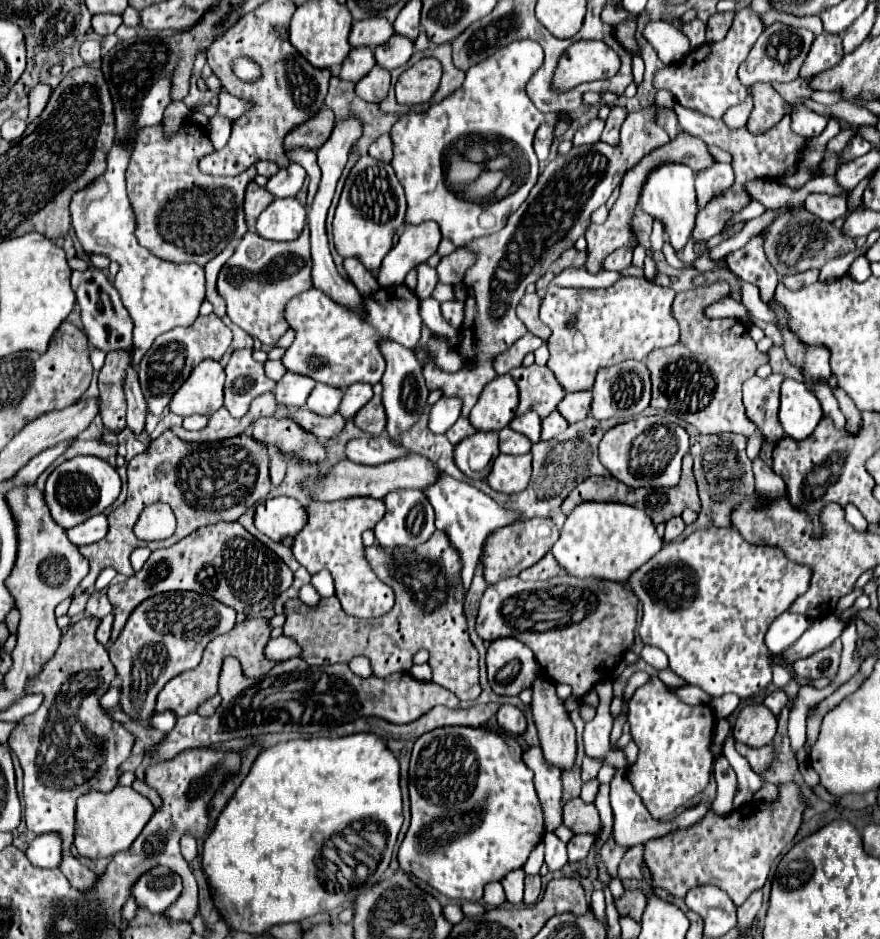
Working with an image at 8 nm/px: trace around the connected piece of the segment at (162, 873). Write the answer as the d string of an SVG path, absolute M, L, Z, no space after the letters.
M157 866L137 880L133 896L141 908L147 908L151 914L161 914L179 898L181 890L183 884L179 874L167 866Z

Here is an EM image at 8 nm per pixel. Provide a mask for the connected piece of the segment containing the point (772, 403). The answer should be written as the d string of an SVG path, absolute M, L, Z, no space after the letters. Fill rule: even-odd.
M771 374L765 380L753 376L743 384L743 404L747 416L757 424L757 432L761 432L771 442L783 438L783 428L777 418L779 388L783 380L783 374Z

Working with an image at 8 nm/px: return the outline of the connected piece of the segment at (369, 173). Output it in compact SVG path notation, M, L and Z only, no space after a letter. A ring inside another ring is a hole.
M369 154L361 156L345 180L345 188L333 218L333 242L335 250L343 258L357 258L371 272L377 272L383 258L391 250L397 226L405 222L407 202L403 186L399 184L393 168L383 164Z

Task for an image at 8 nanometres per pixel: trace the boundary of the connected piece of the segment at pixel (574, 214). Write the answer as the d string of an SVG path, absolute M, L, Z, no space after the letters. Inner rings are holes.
M659 90L653 106L627 114L621 126L619 146L601 146L599 140L595 144L573 146L567 154L555 156L541 172L529 198L521 204L519 210L509 216L505 228L467 244L467 248L477 254L477 262L467 270L463 278L469 298L465 302L467 320L461 330L459 352L463 358L469 358L469 354L473 352L477 368L463 368L455 374L439 370L433 362L427 362L427 366L423 368L429 390L443 388L445 394L463 400L463 418L469 416L485 384L497 376L491 366L493 358L505 352L527 332L525 324L515 314L515 308L525 294L525 286L537 282L561 256L561 252L571 248L575 240L585 234L591 222L591 214L609 200L611 192L621 184L625 172L639 164L645 154L669 142L667 132L655 122L655 110L673 104L675 96L669 90Z

